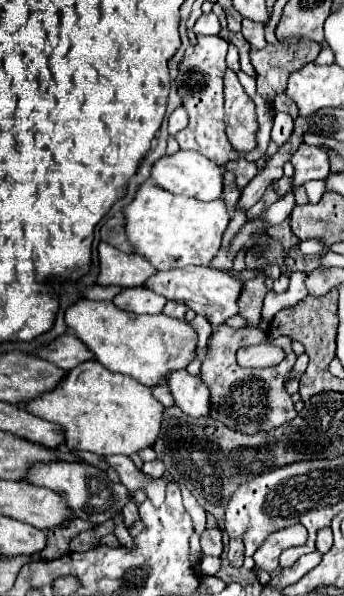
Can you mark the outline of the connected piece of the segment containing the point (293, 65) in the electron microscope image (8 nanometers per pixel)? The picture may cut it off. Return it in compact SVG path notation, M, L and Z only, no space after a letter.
M305 37L299 41L277 41L275 45L267 43L263 49L251 49L251 65L259 73L257 93L269 99L283 93L291 71L315 61L319 51L321 45L307 41Z

